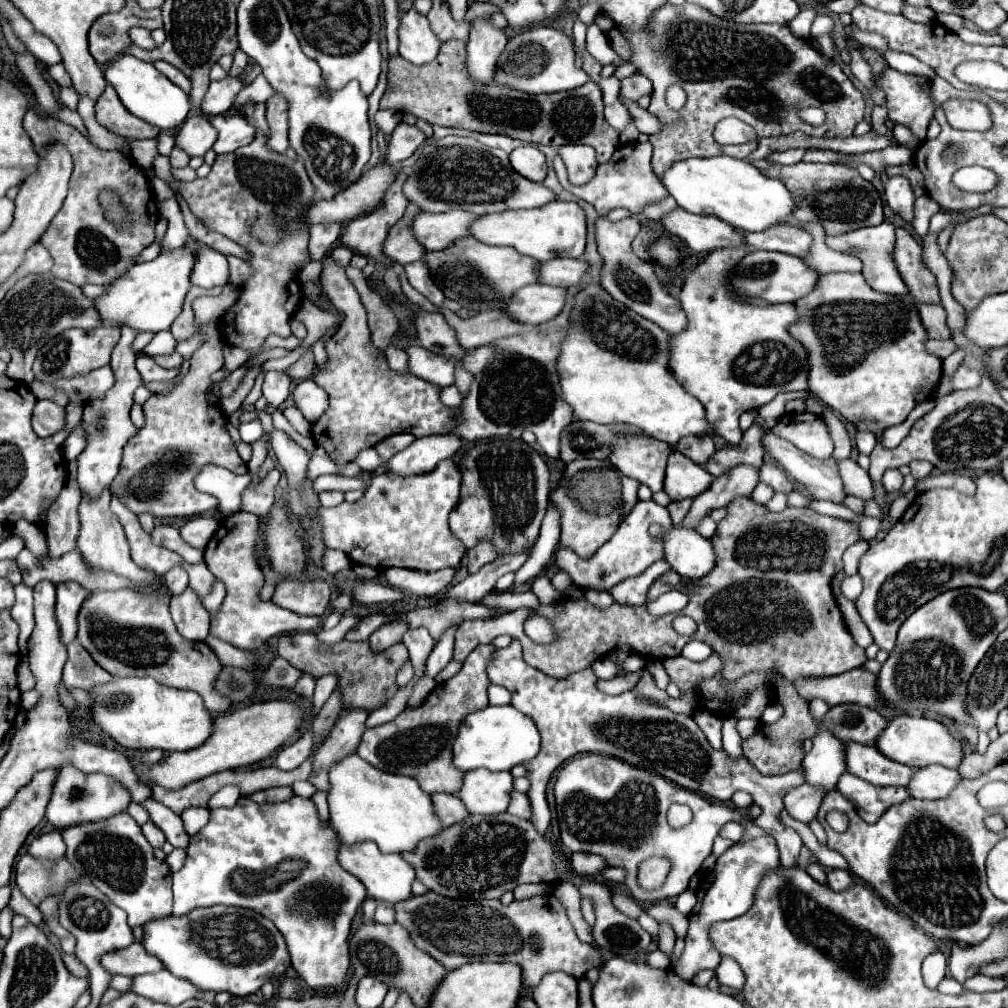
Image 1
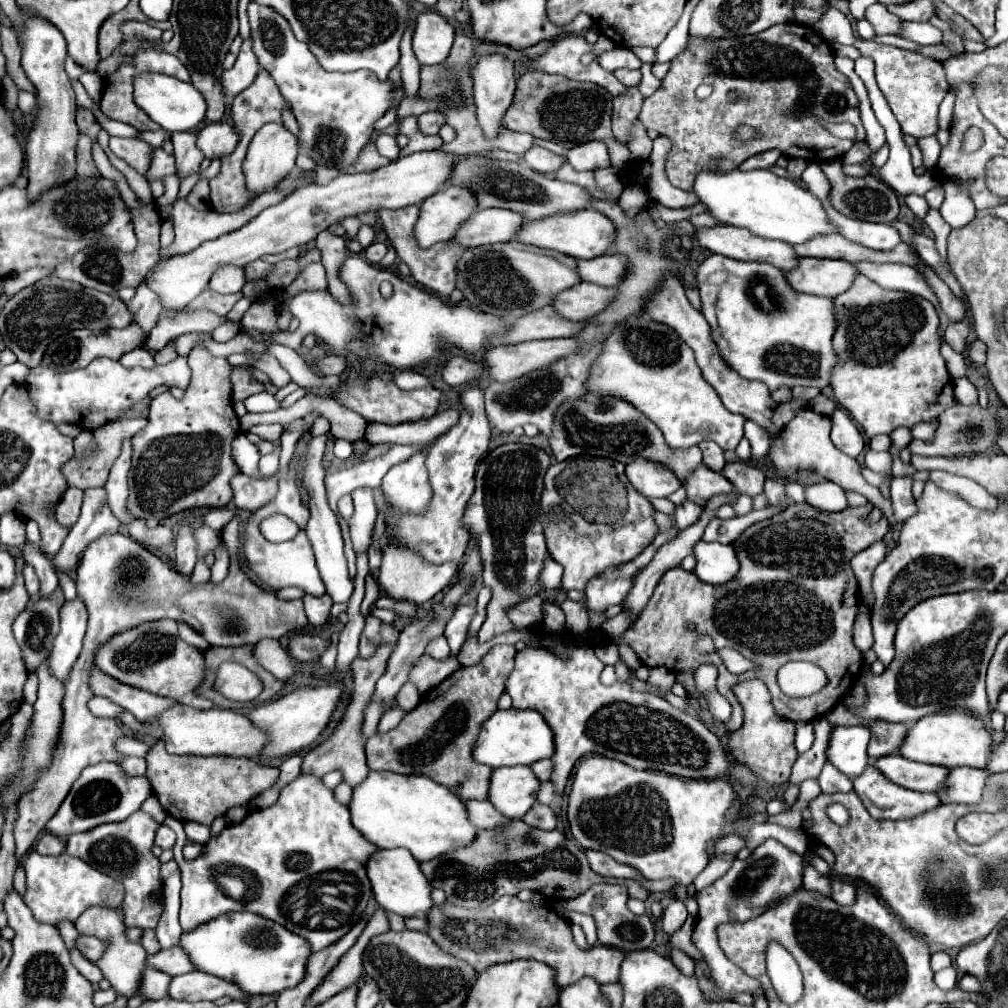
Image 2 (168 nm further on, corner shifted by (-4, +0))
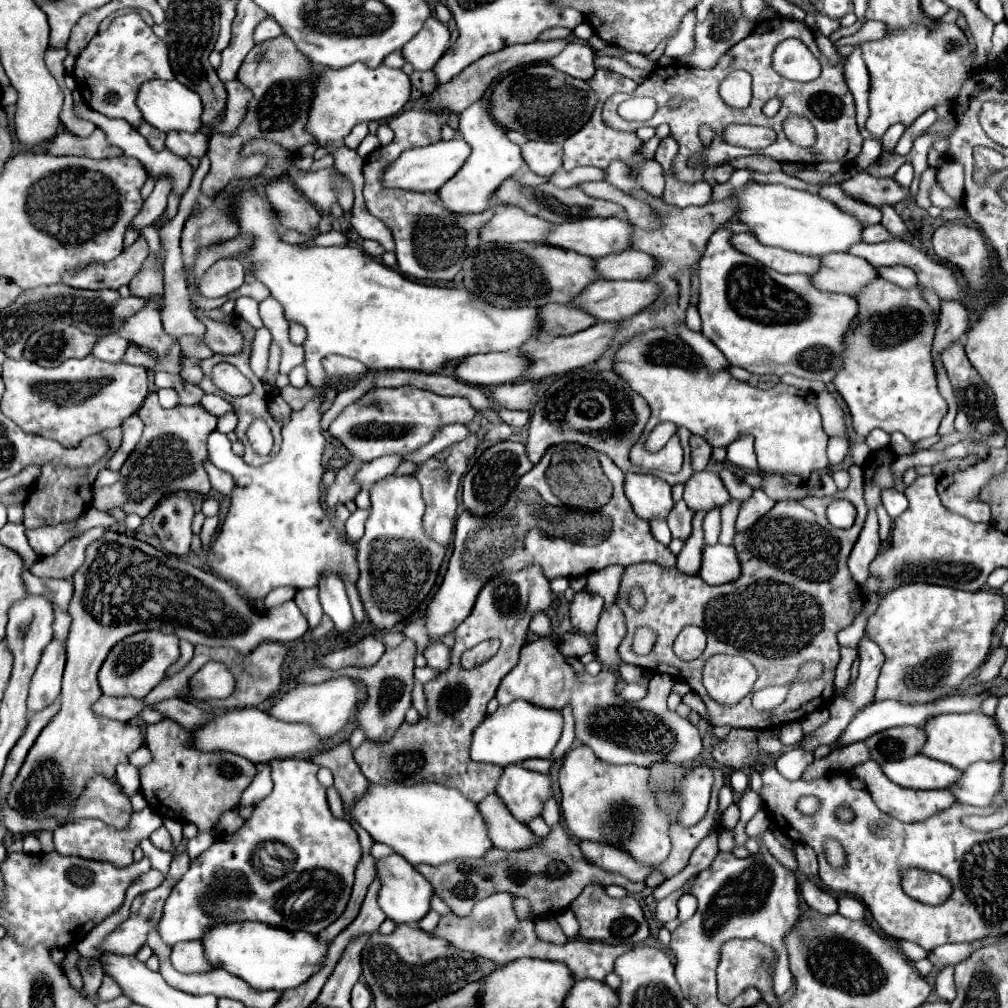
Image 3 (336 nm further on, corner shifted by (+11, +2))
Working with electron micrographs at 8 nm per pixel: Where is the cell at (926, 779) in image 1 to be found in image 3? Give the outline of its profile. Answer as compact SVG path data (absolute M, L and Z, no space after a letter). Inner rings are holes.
M1002 761L972 763L964 769L964 779L960 779L956 787L948 787L948 789L952 789L952 795L956 795L956 801L960 803L986 807L1000 791L1002 767L1004 767Z

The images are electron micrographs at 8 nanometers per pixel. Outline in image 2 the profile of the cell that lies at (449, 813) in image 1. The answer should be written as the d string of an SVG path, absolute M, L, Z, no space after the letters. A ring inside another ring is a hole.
M465 801L465 805L471 813L471 821L475 821L479 829L497 829L509 823L509 819L499 813L489 801Z

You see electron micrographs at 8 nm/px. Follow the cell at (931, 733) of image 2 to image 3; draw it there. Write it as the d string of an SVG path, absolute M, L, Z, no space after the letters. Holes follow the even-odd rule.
M964 713L964 715L938 715L936 719L928 719L924 727L920 727L926 735L924 745L920 747L922 755L928 755L942 763L952 763L952 767L966 769L970 763L976 761L996 761L1000 759L1004 745L1002 735L994 723L992 717L986 717L982 713Z

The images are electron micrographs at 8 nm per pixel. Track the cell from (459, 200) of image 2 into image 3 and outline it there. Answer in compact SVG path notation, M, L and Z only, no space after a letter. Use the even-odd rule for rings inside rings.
M486 97L478 99L476 103L472 103L460 113L458 131L464 137L464 141L472 147L472 153L466 159L464 167L448 183L444 183L444 187L440 187L436 195L440 195L440 201L444 203L444 209L448 213L454 213L454 215L482 213L490 207L494 189L522 167L524 161L520 157L520 147L514 145L506 137L506 131L492 119L490 103Z

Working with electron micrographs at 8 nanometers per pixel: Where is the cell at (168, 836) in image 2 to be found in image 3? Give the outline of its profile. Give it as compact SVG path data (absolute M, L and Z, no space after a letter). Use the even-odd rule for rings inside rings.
M166 827L156 829L156 831L150 835L150 841L152 841L158 849L164 849L164 851L172 849L172 837L170 837L170 833L166 831Z

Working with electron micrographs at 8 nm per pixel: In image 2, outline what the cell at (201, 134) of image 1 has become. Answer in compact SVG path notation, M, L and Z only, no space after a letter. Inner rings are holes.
M173 133L171 141L175 145L175 167L179 177L189 177L199 173L203 153L195 149L195 133Z

